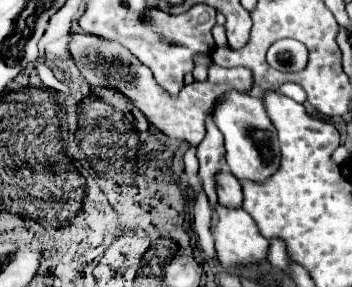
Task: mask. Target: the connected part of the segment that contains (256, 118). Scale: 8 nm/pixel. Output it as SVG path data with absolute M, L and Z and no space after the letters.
M228 90L222 94L222 100L216 104L212 112L212 120L218 126L218 130L224 134L226 162L230 172L238 180L264 180L264 176L276 172L280 160L276 130L272 128L272 122L268 120L260 98L252 98L238 90Z

